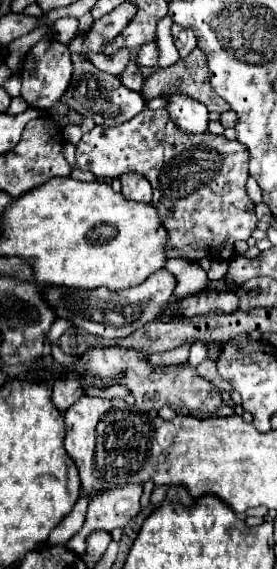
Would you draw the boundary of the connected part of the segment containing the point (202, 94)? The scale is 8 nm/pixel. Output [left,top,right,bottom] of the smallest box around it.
[139,49,229,112]

